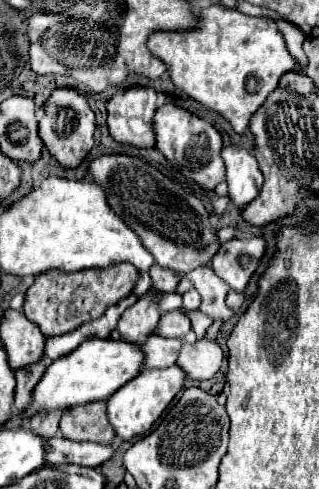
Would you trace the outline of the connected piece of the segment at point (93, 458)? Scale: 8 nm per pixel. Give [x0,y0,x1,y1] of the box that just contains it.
[48,437,114,467]

